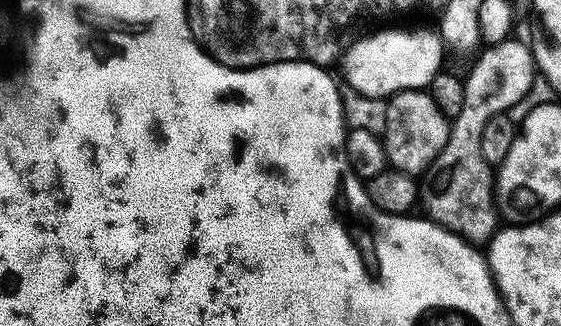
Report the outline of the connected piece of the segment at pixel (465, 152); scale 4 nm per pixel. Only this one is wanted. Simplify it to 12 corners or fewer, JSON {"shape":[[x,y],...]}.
{"shape":[[526,41],[488,45],[421,178],[426,217],[476,248],[501,226],[481,156],[537,75]]}

